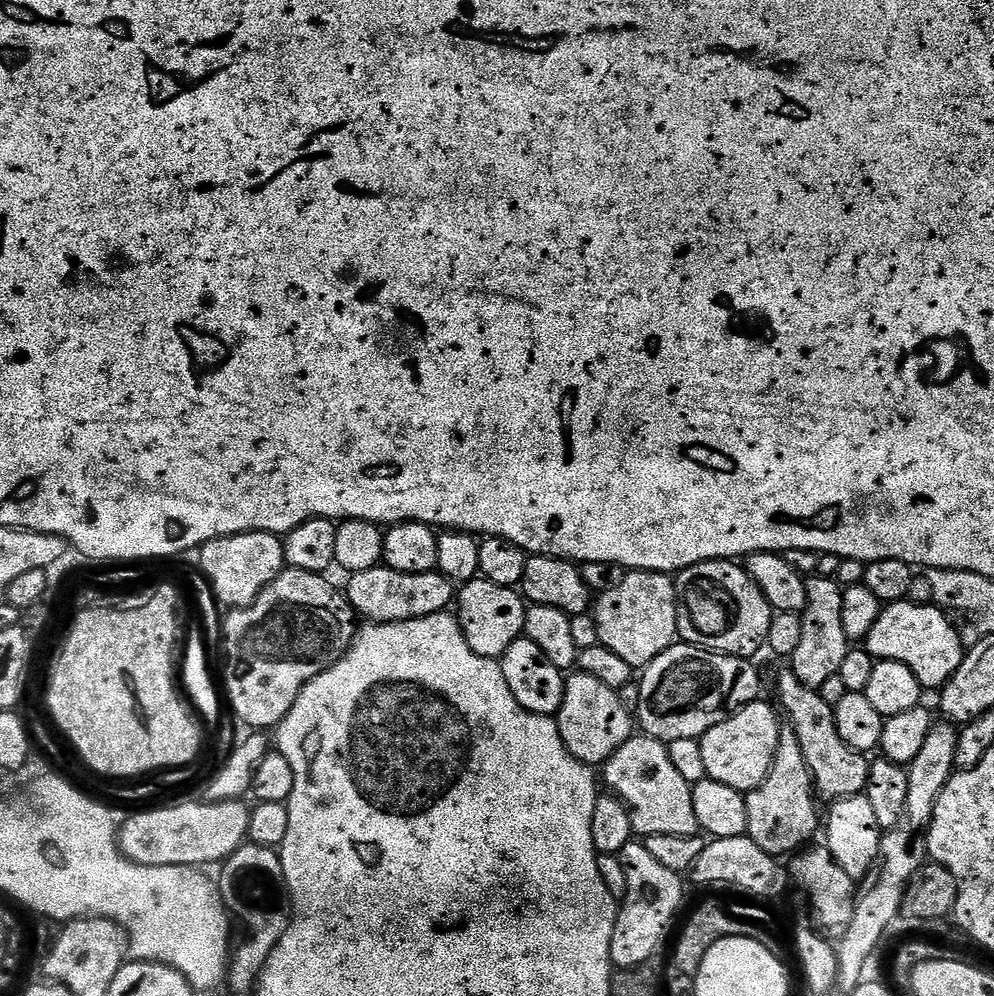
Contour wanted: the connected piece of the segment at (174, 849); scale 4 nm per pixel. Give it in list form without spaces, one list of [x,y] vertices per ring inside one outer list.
[[[222,800],[212,803],[192,803],[189,807],[181,806],[172,811],[160,811],[149,816],[134,815],[132,822],[118,829],[120,851],[127,860],[142,866],[204,866],[216,864],[233,856],[241,844],[248,840],[249,805],[240,800]]]

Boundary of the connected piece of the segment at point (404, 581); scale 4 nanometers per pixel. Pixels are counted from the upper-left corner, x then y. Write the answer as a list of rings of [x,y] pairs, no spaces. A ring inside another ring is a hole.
[[[381,566],[351,573],[347,579],[346,595],[353,612],[357,617],[374,624],[406,622],[433,616],[439,612],[448,612],[458,596],[457,585],[439,571],[402,574],[393,568]]]

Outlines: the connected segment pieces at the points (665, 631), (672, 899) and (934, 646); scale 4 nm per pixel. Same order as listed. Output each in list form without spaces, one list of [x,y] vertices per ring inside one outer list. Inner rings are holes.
[[[629,571],[614,586],[614,590],[599,593],[594,604],[598,638],[618,658],[630,662],[633,670],[640,670],[666,649],[677,643],[676,582],[662,572]]]
[[[642,842],[627,844],[618,855],[626,873],[626,894],[618,904],[610,958],[617,969],[627,970],[647,965],[651,961],[648,959],[663,946],[684,904],[684,884],[681,873],[661,866]]]
[[[907,599],[887,605],[881,611],[874,630],[870,630],[866,650],[877,661],[893,660],[902,662],[914,670],[921,689],[939,690],[950,680],[964,660],[966,644],[960,641],[956,628],[948,620],[944,609],[935,604],[911,604]]]

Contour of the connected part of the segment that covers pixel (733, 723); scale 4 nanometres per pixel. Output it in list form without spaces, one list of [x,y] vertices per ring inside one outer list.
[[[767,699],[755,700],[740,708],[726,722],[718,722],[699,739],[702,746],[702,758],[706,761],[707,779],[722,782],[722,786],[730,786],[742,793],[754,791],[770,774],[770,766],[774,762],[774,754],[778,750],[781,717],[777,709],[766,702]]]

